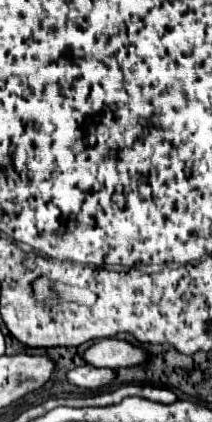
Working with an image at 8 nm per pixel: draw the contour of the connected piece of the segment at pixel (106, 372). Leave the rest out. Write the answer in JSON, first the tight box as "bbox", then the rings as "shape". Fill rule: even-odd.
{"bbox":[68,364,116,388],"shape":[[[90,364],[74,368],[72,372],[68,372],[68,382],[80,386],[80,388],[102,388],[106,384],[110,384],[116,378],[116,370],[112,368],[94,368]]]}

